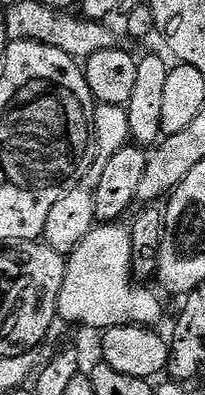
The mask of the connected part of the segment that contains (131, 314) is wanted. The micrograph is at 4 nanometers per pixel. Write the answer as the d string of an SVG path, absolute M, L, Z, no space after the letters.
M100 222L78 242L73 252L67 253L66 282L62 282L62 294L58 294L57 317L68 324L81 324L84 328L113 328L123 324L156 326L164 316L164 304L147 283L137 282L132 275L132 233L120 222Z

